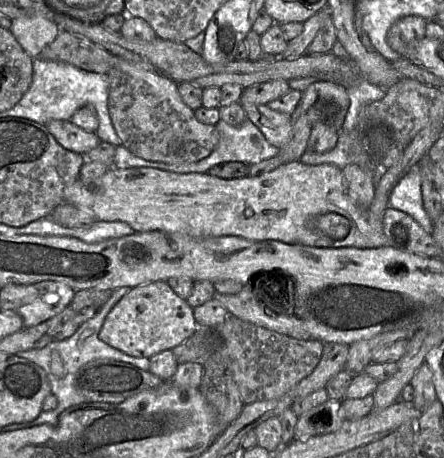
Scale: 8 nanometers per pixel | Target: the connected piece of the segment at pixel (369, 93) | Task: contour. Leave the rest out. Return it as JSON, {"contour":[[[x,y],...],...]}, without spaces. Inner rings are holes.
{"contour":[[[363,80],[356,86],[348,88],[350,105],[346,115],[344,130],[353,131],[358,124],[360,113],[371,102],[379,101],[386,95],[386,90],[367,80]]]}

